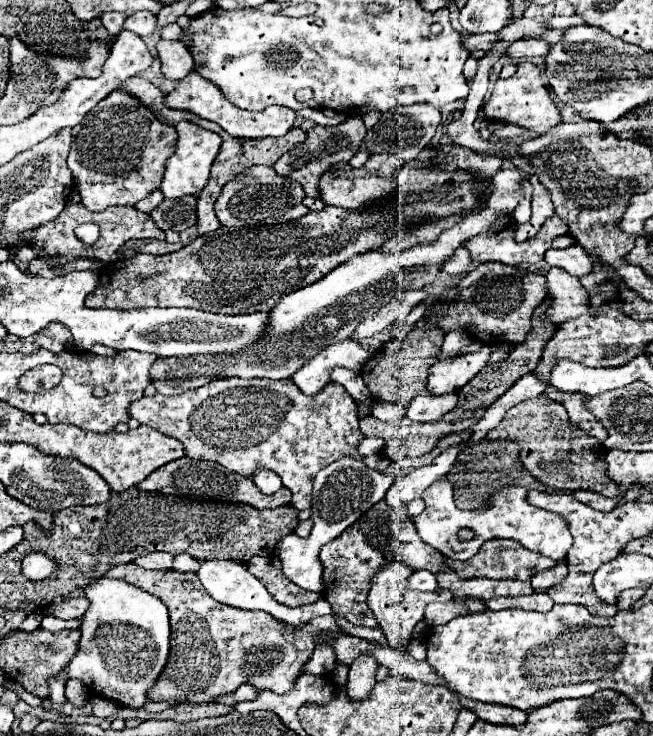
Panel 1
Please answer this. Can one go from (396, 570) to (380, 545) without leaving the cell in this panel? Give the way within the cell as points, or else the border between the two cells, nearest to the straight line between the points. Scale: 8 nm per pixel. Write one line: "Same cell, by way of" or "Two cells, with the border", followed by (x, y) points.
Two cells, with the border (379, 626), (367, 602), (373, 574), (399, 556), (406, 560), (406, 563), (413, 570)

